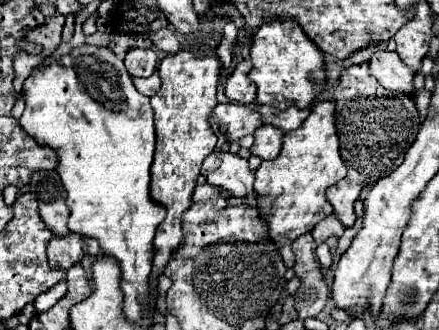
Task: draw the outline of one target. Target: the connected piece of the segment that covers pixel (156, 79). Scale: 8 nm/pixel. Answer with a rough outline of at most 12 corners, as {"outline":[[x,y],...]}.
{"outline":[[159,73],[133,83],[147,97],[161,89]]}

